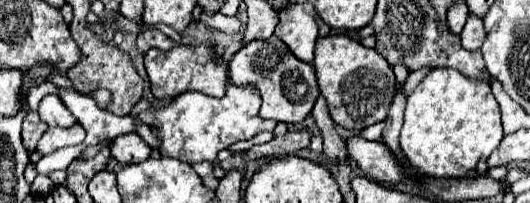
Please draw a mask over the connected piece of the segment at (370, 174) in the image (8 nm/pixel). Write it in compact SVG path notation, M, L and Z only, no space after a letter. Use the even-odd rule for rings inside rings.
M354 135L346 141L348 159L356 161L362 173L376 183L400 183L402 171L398 171L398 163L394 163L394 155L390 155L388 147L380 141L368 141L360 135Z

